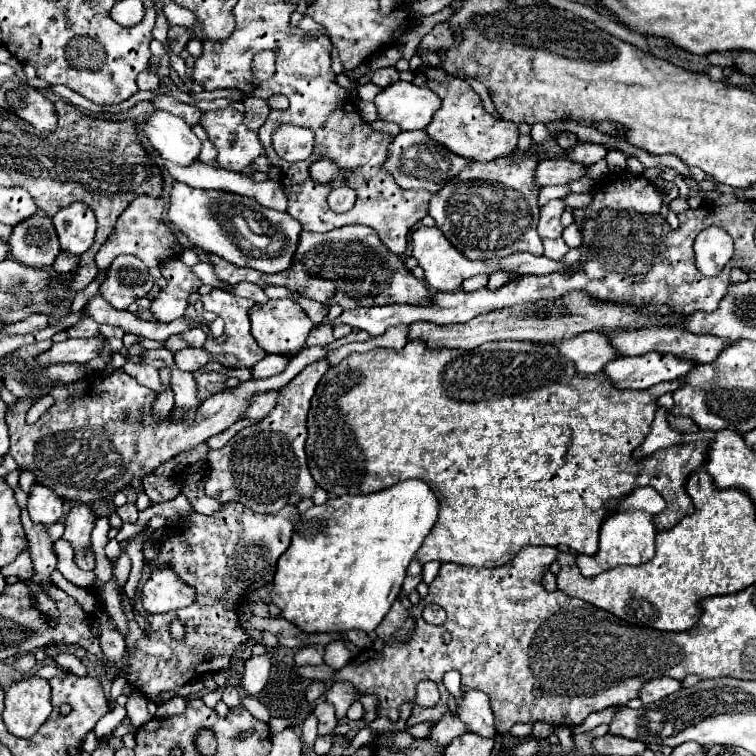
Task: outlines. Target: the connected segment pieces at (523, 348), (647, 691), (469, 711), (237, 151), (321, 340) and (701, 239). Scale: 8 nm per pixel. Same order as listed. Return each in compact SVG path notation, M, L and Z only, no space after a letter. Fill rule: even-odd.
M413 340L407 342L401 350L393 348L375 348L365 354L351 354L347 356L341 364L331 366L321 382L317 384L317 392L311 402L309 410L309 420L307 420L307 430L309 438L305 444L307 452L307 462L311 476L315 478L317 486L321 486L325 492L343 496L343 494L371 494L383 488L389 488L401 480L409 478L419 478L431 486L431 490L437 494L439 500L439 518L431 530L431 534L423 540L423 546L417 550L415 558L421 564L427 564L431 560L435 562L455 562L463 566L475 566L475 568L491 568L491 566L501 566L505 562L511 562L523 548L527 546L559 546L565 544L577 554L589 554L593 556L597 552L597 540L599 540L599 526L603 518L607 516L607 500L609 506L621 502L631 490L639 486L651 486L667 503L667 508L655 516L655 524L659 530L673 528L681 518L693 512L693 502L687 496L683 484L687 476L695 470L701 470L703 466L703 448L697 444L685 444L685 446L675 446L667 452L657 454L655 458L647 458L647 462L635 462L631 458L631 452L635 450L637 444L645 440L649 434L649 426L653 422L655 410L657 410L657 398L663 396L665 392L675 392L679 388L679 380L673 382L663 382L659 386L651 386L647 390L619 390L613 388L611 380L605 374L589 374L581 376L573 368L571 362L561 358L553 348L539 348L531 342L487 342L475 350L427 350L423 342Z
M657 678L657 680L651 680L647 682L641 690L639 690L639 698L645 702L645 704L651 704L651 702L657 702L673 692L677 692L681 688L681 682L675 680L675 678Z
M469 690L463 694L463 700L459 702L457 716L467 724L467 728L483 738L495 738L495 718L489 706L487 694L479 690Z
M233 108L205 112L201 116L201 126L217 148L219 166L227 170L241 172L265 152L259 142L259 134L255 130L249 130L243 122L243 114Z
M321 322L317 326L313 326L311 334L307 336L307 346L327 346L331 344L333 338L333 330L331 326L327 326L327 322Z
M705 228L695 242L695 264L705 276L719 274L733 258L733 238L725 230Z

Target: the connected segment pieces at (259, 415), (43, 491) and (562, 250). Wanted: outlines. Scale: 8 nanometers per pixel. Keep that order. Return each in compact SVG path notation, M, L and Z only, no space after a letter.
M271 390L271 392L263 392L263 394L257 394L245 414L245 418L249 416L251 420L263 420L275 406L277 406L277 400L279 400L279 392L277 390Z
M33 484L29 500L31 500L29 512L35 524L47 526L47 524L59 522L59 518L63 516L63 500L53 490L47 490L47 486Z
M563 238L543 240L543 246L545 246L545 256L547 258L553 258L553 260L561 260L569 252L569 246L565 244Z

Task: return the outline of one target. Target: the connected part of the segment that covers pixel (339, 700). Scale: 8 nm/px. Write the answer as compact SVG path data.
M335 682L335 684L327 690L325 700L327 700L331 706L335 706L337 718L343 718L355 696L357 696L357 692L355 692L355 688L351 686L351 682Z

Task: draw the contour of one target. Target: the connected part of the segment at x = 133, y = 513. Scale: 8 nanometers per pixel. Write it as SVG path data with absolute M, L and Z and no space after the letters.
M127 502L125 506L117 508L117 516L119 516L123 522L137 522L137 508L135 508L135 504Z

